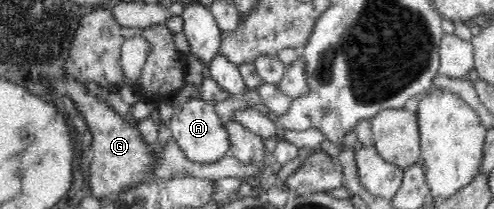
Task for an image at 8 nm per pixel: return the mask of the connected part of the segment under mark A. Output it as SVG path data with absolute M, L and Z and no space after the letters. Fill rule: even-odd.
M196 98L188 100L176 108L169 125L174 141L184 151L188 161L194 162L194 164L216 164L230 153L229 135L222 119L216 114L213 106L205 101Z

